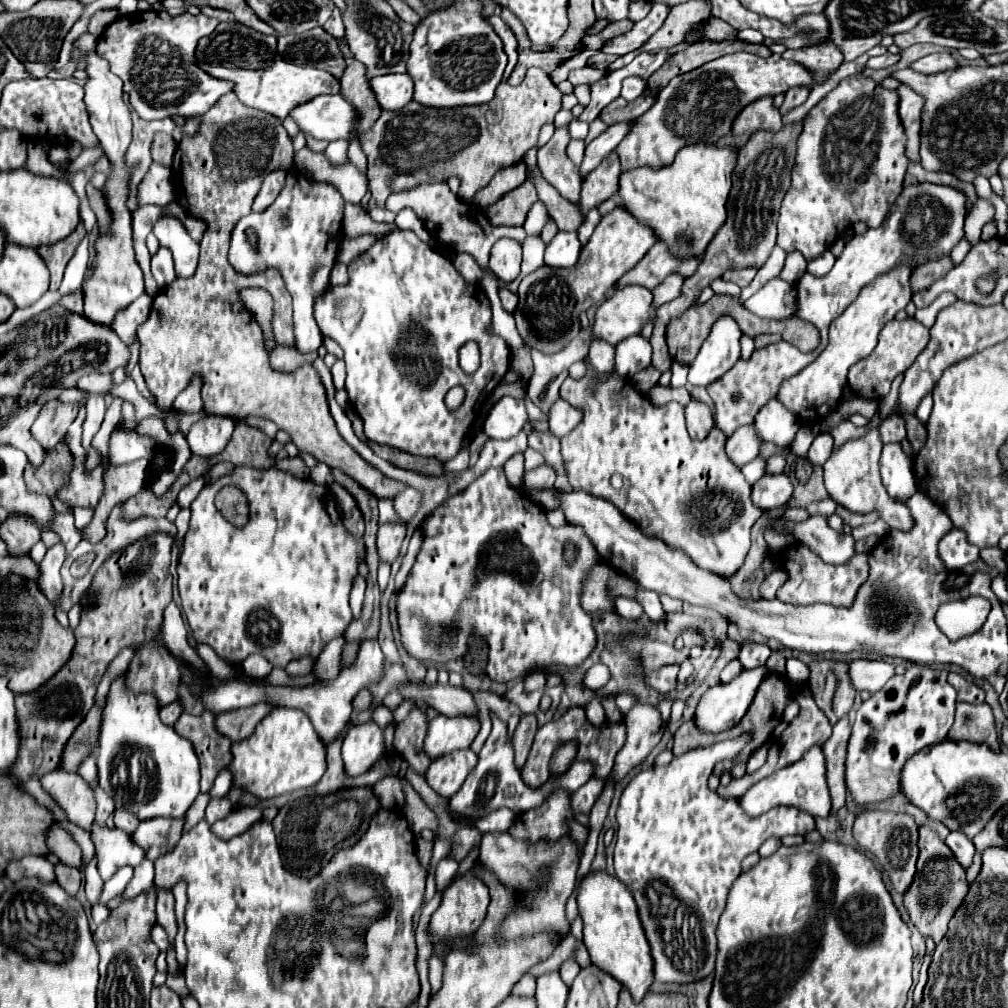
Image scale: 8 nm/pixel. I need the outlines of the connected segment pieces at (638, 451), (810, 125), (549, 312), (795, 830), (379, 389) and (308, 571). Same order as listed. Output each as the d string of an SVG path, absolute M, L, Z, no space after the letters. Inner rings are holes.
M588 360L586 366L586 378L566 378L560 388L560 398L584 410L582 424L578 424L568 436L560 440L564 468L572 490L582 490L590 496L612 502L646 536L658 538L670 548L684 552L698 568L706 572L718 574L726 580L732 578L744 564L744 558L750 550L750 530L760 518L760 508L750 500L752 484L744 482L740 468L734 466L726 456L724 432L714 426L704 440L692 440L684 422L684 406L676 402L654 406L616 372L612 372L606 382L598 384L596 392L590 392L586 386L596 378L596 372L590 368ZM614 474L622 476L622 488L614 488L610 484Z
M862 74L842 80L842 84L820 104L816 104L804 118L804 130L798 138L792 186L784 196L778 216L778 246L784 252L796 250L810 262L822 256L822 252L826 252L856 220L864 220L870 228L878 228L902 192L902 180L908 168L904 148L906 134L898 118L896 90L884 90L878 82L864 78Z
M618 204L610 214L602 216L588 246L582 250L588 252L588 256L582 256L574 268L554 272L550 266L542 266L520 282L520 302L514 318L524 344L528 348L540 348L544 354L560 352L578 336L580 312L604 300L608 288L612 288L630 268L634 268L634 264L638 264L656 242L658 234L622 204Z
M742 734L740 738L734 738L734 740L724 740L724 742L716 742L712 746L704 746L704 748L694 748L678 758L674 758L668 766L664 768L650 768L650 770L644 770L640 774L636 774L630 784L626 786L626 790L622 792L622 798L620 798L620 806L618 806L618 834L616 834L616 848L614 848L614 870L616 870L616 878L620 882L626 884L626 888L632 892L636 904L638 904L638 914L640 914L640 920L642 920L642 926L644 926L644 932L646 932L646 938L650 942L650 948L652 948L652 958L654 958L654 974L656 974L656 980L658 982L676 982L676 984L688 984L688 982L696 982L696 980L702 980L706 976L710 976L714 972L714 960L716 960L716 926L718 926L718 920L720 920L720 914L726 906L726 896L732 888L732 882L740 876L742 872L742 866L740 862L752 854L752 852L758 852L758 848L770 838L770 836L776 836L776 838L782 838L786 834L808 834L810 830L814 830L814 818L798 808L786 808L786 806L778 806L758 818L752 818L748 816L740 806L738 806L738 800L734 798L720 798L716 792L712 792L708 788L708 776L712 774L712 768L718 760L728 760L728 758L734 758L738 756L738 752L750 742L750 736L748 734Z
M410 230L390 232L366 254L350 262L350 282L321 293L315 301L314 317L322 334L336 340L344 350L346 392L350 405L364 422L364 434L376 444L386 444L412 456L438 458L440 462L452 460L460 452L462 438L478 416L484 398L492 394L508 372L510 348L500 336L490 336L486 332L492 312L480 286L468 284L444 254L436 252L432 244L420 240ZM402 332L406 332L406 350L398 356L398 340L402 340ZM470 340L480 348L480 368L474 374L466 374L458 364L458 350ZM454 386L466 388L468 398L464 398L460 408L448 410L444 396Z
M236 466L230 474L218 478L214 482L208 482L202 488L202 492L198 494L198 498L192 502L190 530L184 536L184 550L182 550L180 560L178 560L178 576L180 576L178 578L178 590L180 590L180 598L182 598L182 608L184 608L184 614L188 618L190 628L194 632L196 642L208 644L216 654L220 654L222 660L232 662L232 664L242 664L250 654L262 654L274 668L286 668L288 662L300 660L304 656L316 658L330 640L344 636L348 624L352 622L348 596L350 596L350 588L352 588L352 578L358 574L358 570L356 570L358 558L364 558L364 542L362 542L362 538L354 538L344 530L340 516L334 512L334 504L332 504L332 498L330 498L330 492L326 486L318 486L312 480L298 480L290 472L284 472L278 468L262 470L262 468L252 468L252 466ZM228 484L238 486L248 498L250 522L244 528L236 528L230 522L226 522L214 506L214 496L218 494L220 488L224 488Z

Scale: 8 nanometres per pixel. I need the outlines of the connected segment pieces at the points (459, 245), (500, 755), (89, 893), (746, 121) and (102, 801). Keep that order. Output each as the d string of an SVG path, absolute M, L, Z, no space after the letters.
M438 182L438 184L420 184L418 188L410 188L404 192L396 192L390 194L386 200L386 208L394 214L398 214L402 208L412 208L416 212L416 216L424 222L424 226L428 228L428 232L432 234L434 240L442 242L444 246L448 246L454 252L466 252L470 256L476 258L478 264L486 266L488 264L488 256L490 256L490 248L494 246L496 240L500 238L514 238L518 242L524 242L526 232L524 228L510 228L510 226L492 226L486 218L486 214L474 206L474 204L460 204L458 198L450 192L446 182Z
M492 718L492 732L488 736L488 740L484 742L480 754L478 754L478 764L474 766L474 770L470 772L470 776L466 778L466 782L462 784L462 788L450 798L450 810L456 814L462 814L466 818L480 818L490 814L496 808L510 808L514 814L522 814L526 812L526 808L536 808L538 804L542 804L542 800L546 800L548 792L554 788L566 788L570 792L576 792L582 784L586 784L590 778L594 776L594 766L590 762L574 762L572 768L558 778L548 780L542 788L528 788L522 778L520 772L514 764L514 748L512 748L512 736L508 734L506 722L502 722L500 718Z
M96 855L90 860L90 864L86 866L84 876L86 876L86 898L88 898L90 904L96 904L96 900L98 900L98 896L102 892L102 884L104 884L97 870Z
M764 98L764 100L754 100L754 104L746 106L740 114L738 120L734 120L734 128L732 134L744 134L744 132L760 132L760 130L768 130L768 132L778 132L782 128L782 116L780 116L780 108L774 106L772 98Z
M97 780L92 781L90 784L94 790L97 802L94 823L103 827L106 825L108 817L115 811L115 802L110 795L100 788Z

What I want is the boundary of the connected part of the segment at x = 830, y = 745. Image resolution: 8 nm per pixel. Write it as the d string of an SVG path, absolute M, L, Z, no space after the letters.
M844 716L834 724L832 736L822 744L828 766L828 786L832 794L832 812L838 812L846 804L846 786L844 786L844 758L846 744L850 738L850 718Z

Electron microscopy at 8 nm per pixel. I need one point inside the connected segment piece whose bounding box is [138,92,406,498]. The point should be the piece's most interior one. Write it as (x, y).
(195, 328)

